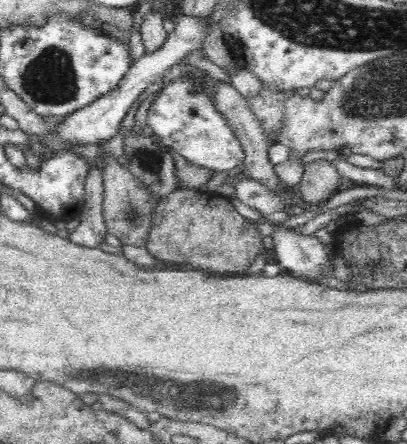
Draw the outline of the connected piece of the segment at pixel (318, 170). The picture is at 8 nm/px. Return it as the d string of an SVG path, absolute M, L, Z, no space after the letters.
M320 158L306 164L298 184L303 201L319 205L326 202L337 192L340 178L336 166L327 159Z

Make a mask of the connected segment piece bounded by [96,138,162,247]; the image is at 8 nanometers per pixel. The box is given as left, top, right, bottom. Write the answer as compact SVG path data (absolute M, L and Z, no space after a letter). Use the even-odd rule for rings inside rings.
M108 140L98 142L98 158L102 159L103 167L103 217L107 232L114 234L121 244L144 247L148 240L155 208L162 198L152 194L149 186L144 185L139 178L133 176L129 168L118 163L118 158L109 155L103 149Z

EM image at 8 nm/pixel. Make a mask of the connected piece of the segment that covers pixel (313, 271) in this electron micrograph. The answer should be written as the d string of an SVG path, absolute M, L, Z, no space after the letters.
M274 223L272 227L270 236L280 268L286 268L294 276L309 282L316 280L320 272L326 272L328 248L318 238L312 234L302 234L283 223Z

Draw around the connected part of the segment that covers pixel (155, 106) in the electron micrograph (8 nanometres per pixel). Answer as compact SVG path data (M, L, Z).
M182 74L173 84L166 86L150 106L147 124L165 146L173 148L192 164L212 171L230 170L243 164L244 151L226 119L218 113L212 102L202 86L192 81L188 75Z

